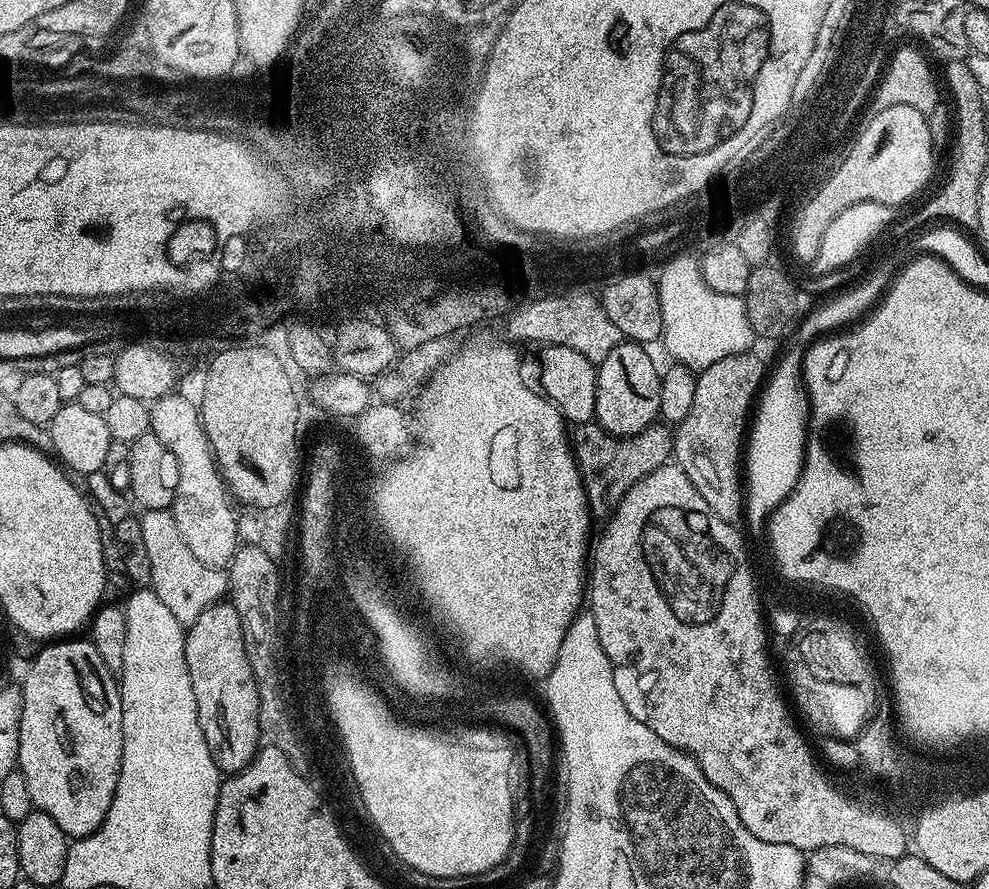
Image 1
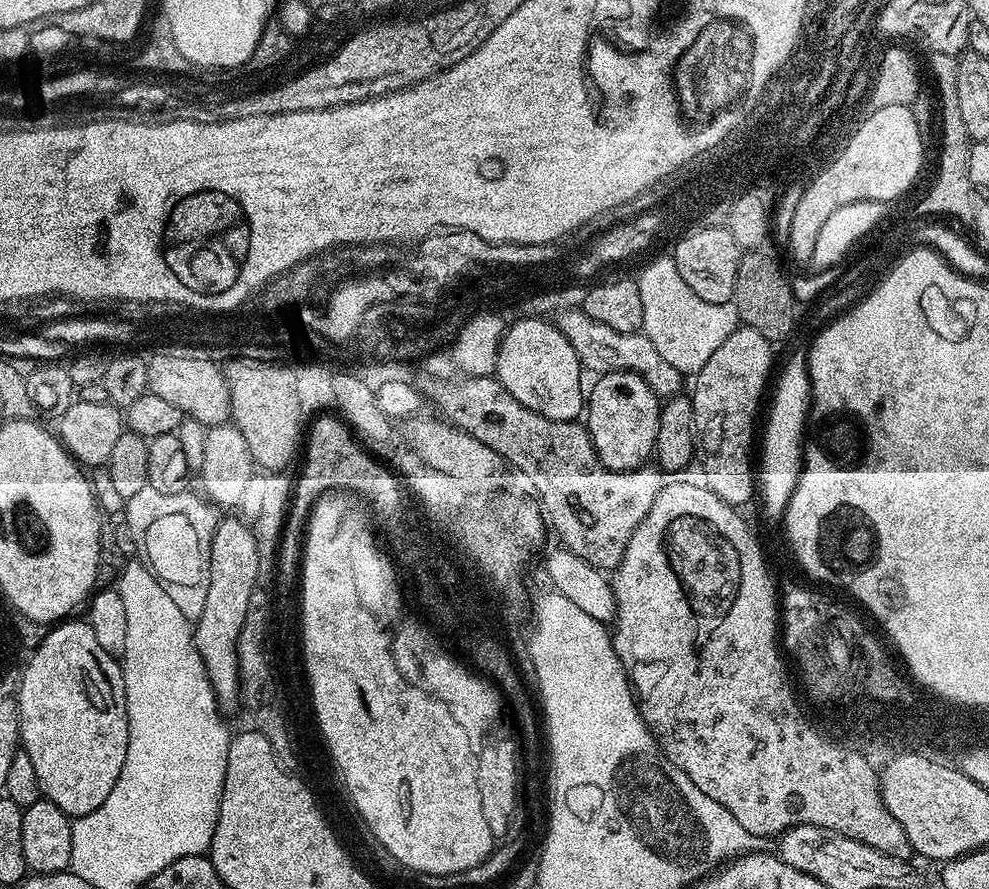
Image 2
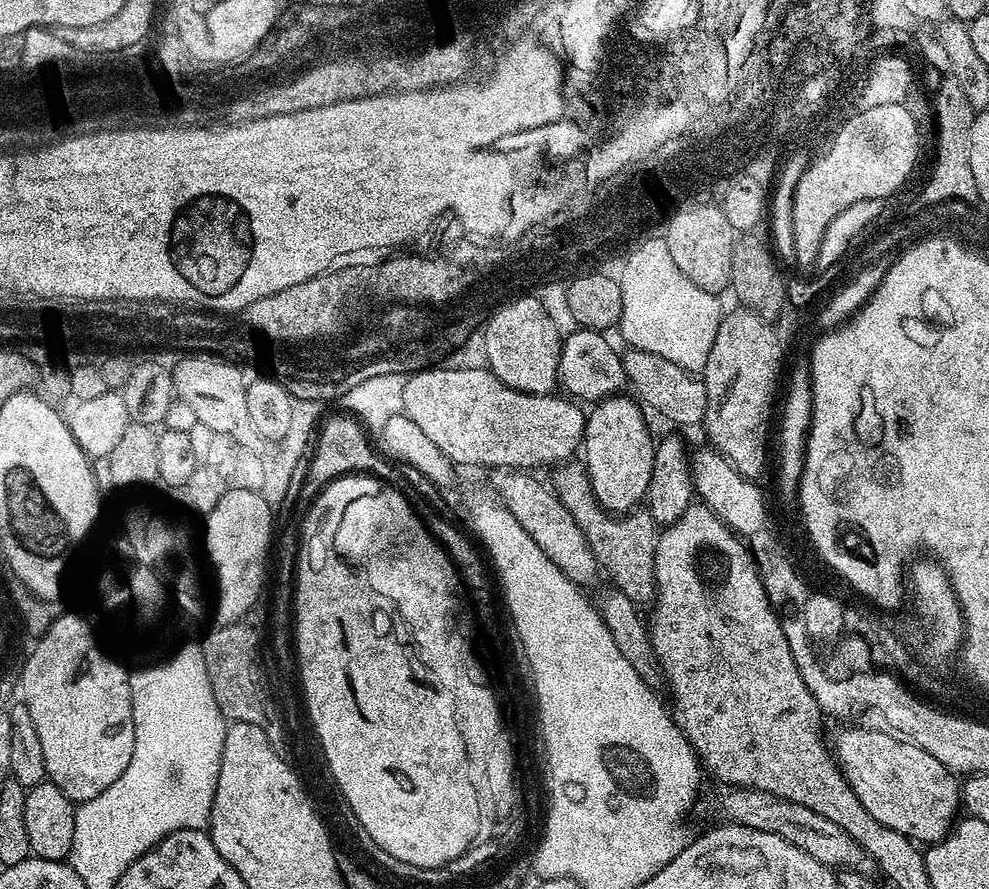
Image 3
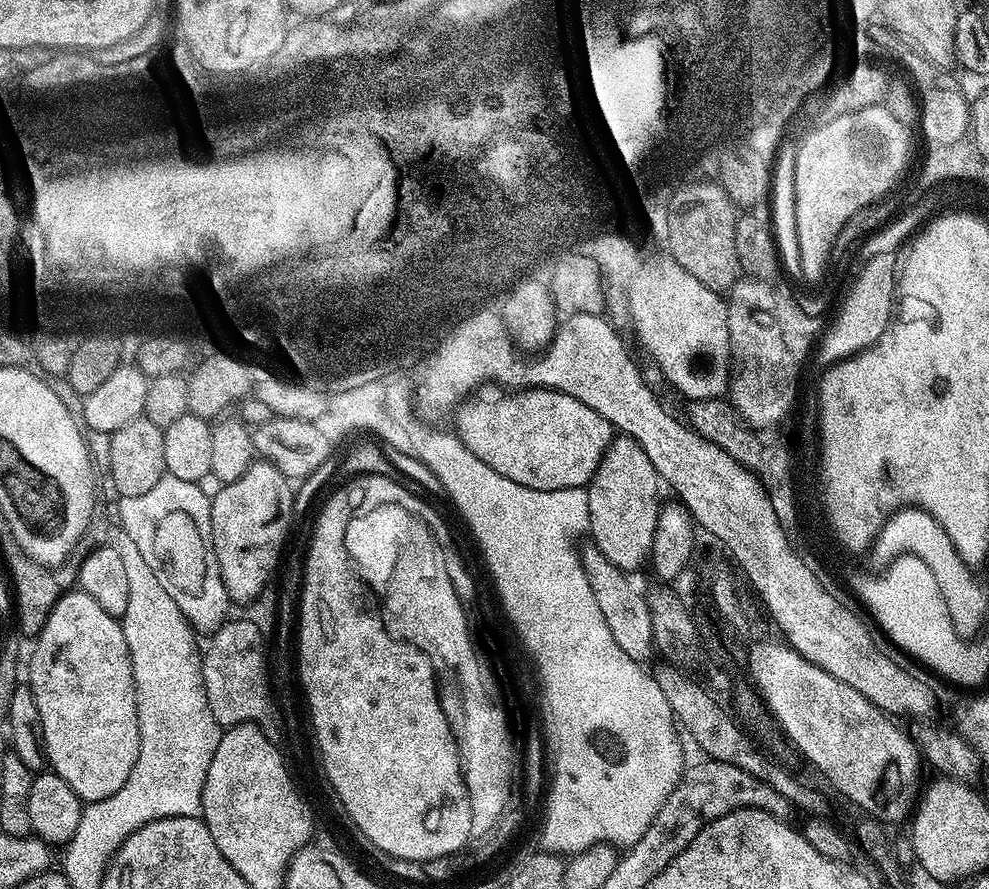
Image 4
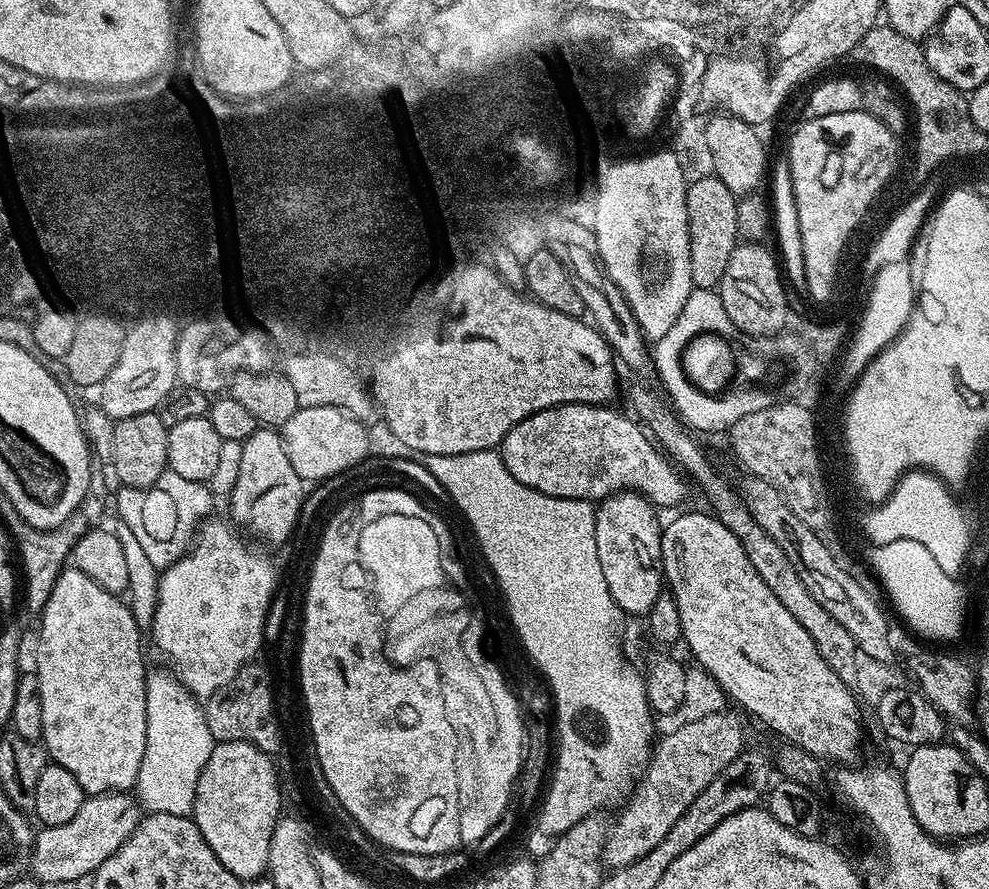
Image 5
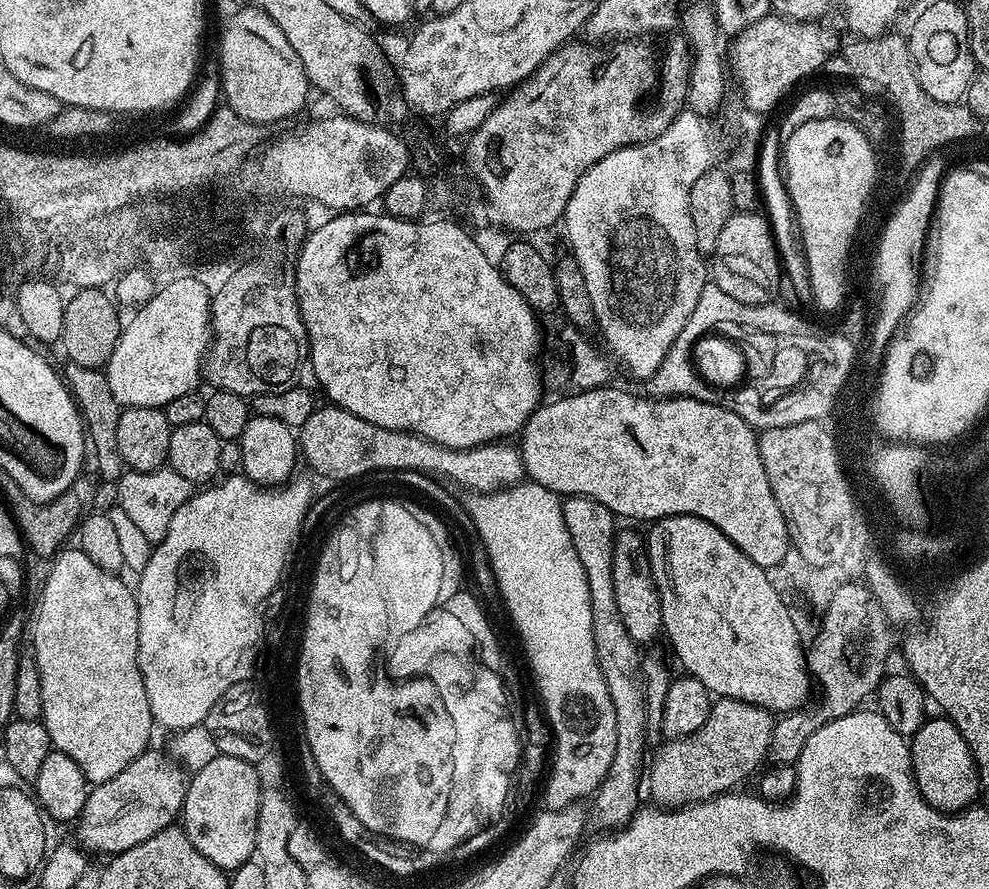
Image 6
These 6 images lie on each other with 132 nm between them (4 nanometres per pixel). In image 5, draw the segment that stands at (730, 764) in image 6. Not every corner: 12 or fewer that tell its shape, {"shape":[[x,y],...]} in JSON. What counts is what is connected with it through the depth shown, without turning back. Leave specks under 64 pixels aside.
{"shape":[[730,710],[661,735],[603,863],[650,854],[745,748]]}

